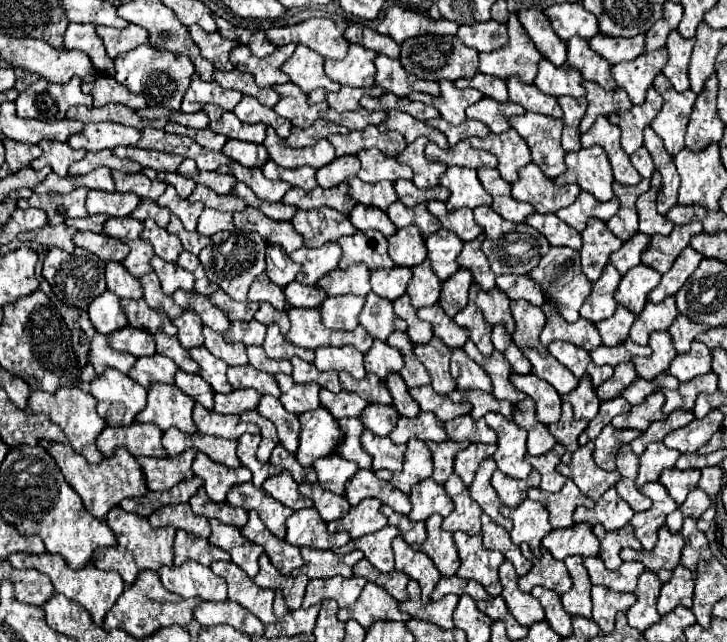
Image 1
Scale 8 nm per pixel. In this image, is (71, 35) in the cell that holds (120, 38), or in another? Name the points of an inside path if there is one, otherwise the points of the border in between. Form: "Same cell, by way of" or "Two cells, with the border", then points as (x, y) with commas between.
Two cells, with the border (96, 26), (98, 36), (101, 37), (101, 39), (103, 40), (109, 57), (111, 57), (111, 59), (114, 60)

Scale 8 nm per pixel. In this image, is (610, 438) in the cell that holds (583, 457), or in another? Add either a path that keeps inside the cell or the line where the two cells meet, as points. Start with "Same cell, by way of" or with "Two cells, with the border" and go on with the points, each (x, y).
Two cells, with the border (594, 442), (593, 459), (595, 460), (595, 463), (605, 471), (616, 470)

